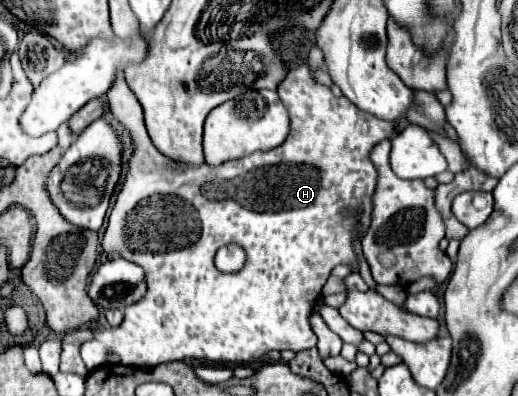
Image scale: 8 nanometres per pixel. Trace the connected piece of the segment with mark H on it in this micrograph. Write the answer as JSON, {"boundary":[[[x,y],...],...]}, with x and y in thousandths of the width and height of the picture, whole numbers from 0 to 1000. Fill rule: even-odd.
{"boundary":[[[587,162],[560,177],[537,217],[537,242],[560,278],[560,338],[548,364],[421,419],[405,419],[402,409],[367,419],[320,399],[293,369],[278,318],[274,273],[239,192],[228,187],[205,253],[232,313],[255,333],[263,384],[212,540],[197,621],[205,636],[274,672],[286,737],[274,763],[243,773],[239,808],[228,828],[185,833],[181,859],[158,869],[154,889],[170,939],[205,919],[208,894],[230,899],[239,924],[297,929],[317,914],[359,904],[467,919],[502,909],[525,884],[579,889],[610,874],[598,828],[602,773],[618,753],[622,722],[645,672],[664,667],[676,672],[680,687],[691,687],[695,677],[683,606],[687,591],[691,601],[703,601],[714,576],[718,495],[730,460],[714,384],[730,359],[757,348],[761,318],[703,288],[668,242],[645,242],[641,227],[618,212]],[[432,616],[459,616],[479,636],[479,662],[471,667],[467,692],[429,692],[413,672],[413,641]]]}

